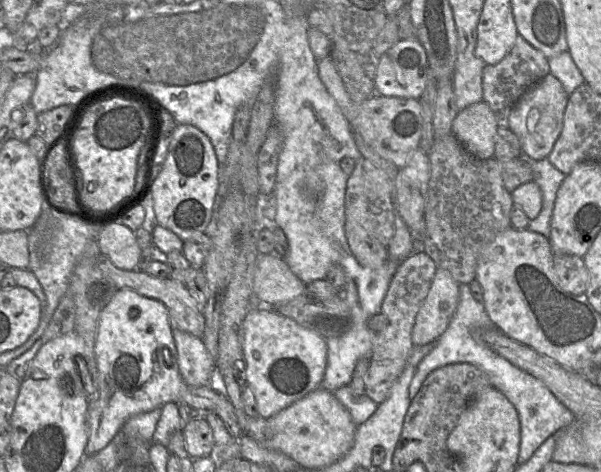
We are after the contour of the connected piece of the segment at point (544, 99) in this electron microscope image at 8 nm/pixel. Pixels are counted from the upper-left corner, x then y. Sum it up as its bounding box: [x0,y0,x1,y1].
[508,73,569,159]

